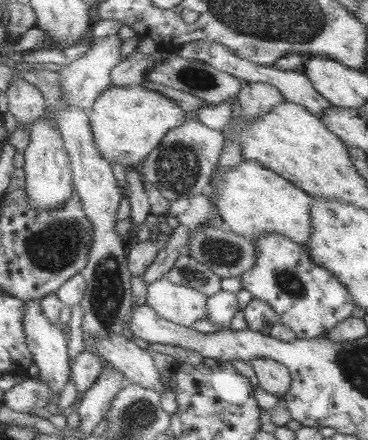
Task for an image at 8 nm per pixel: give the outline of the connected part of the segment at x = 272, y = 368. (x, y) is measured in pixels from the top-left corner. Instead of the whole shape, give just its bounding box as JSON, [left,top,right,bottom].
[251,358,293,398]

